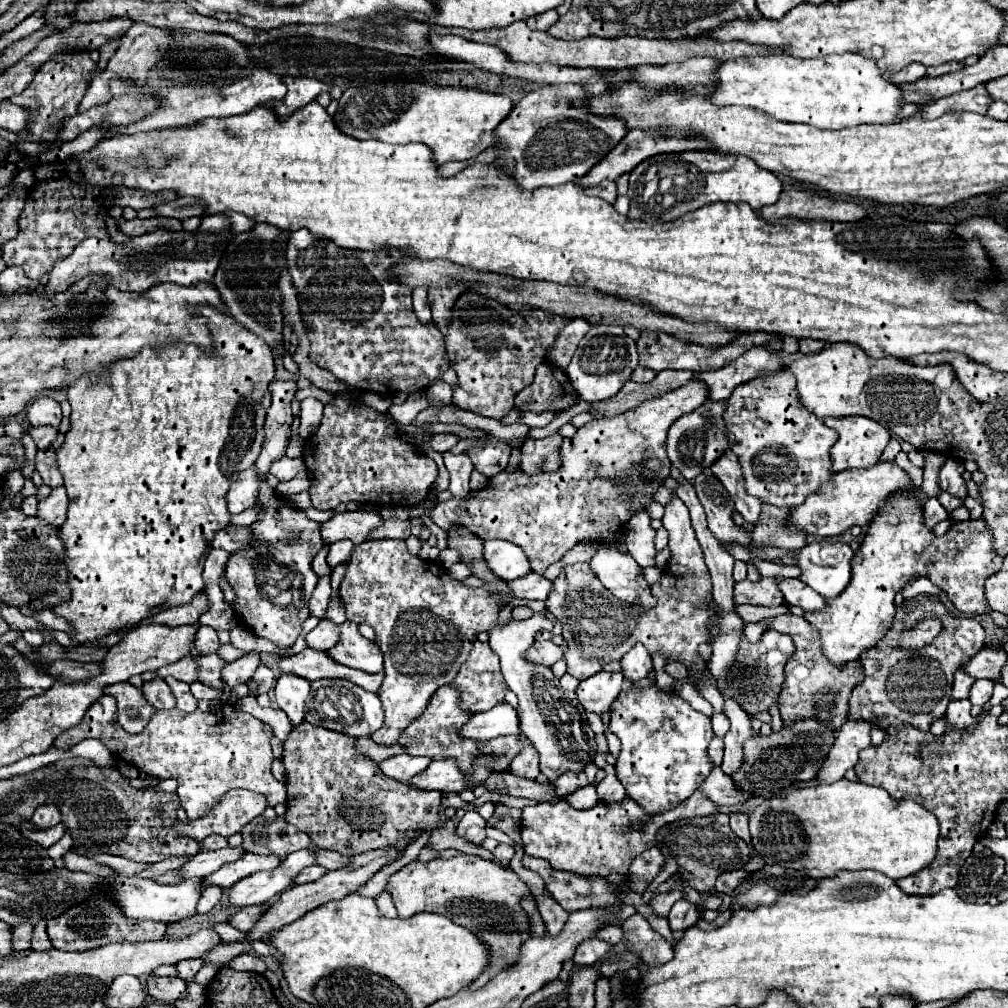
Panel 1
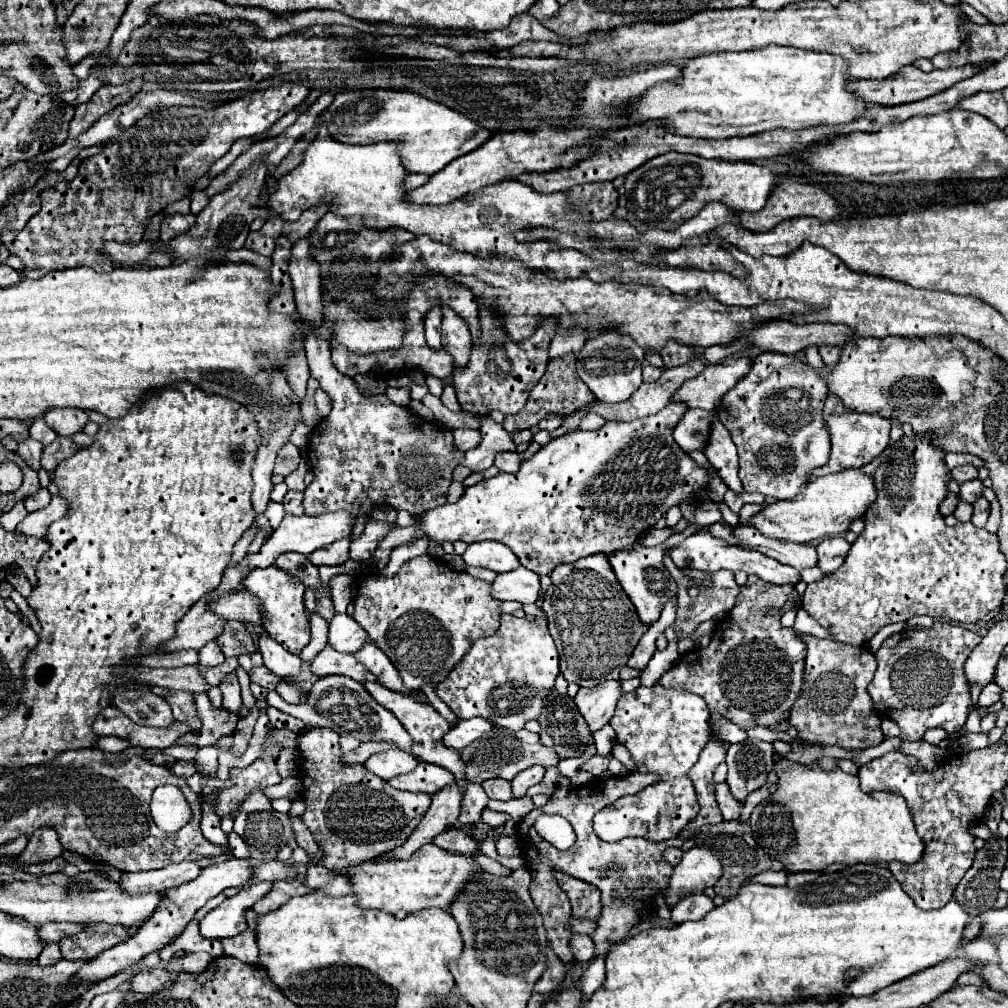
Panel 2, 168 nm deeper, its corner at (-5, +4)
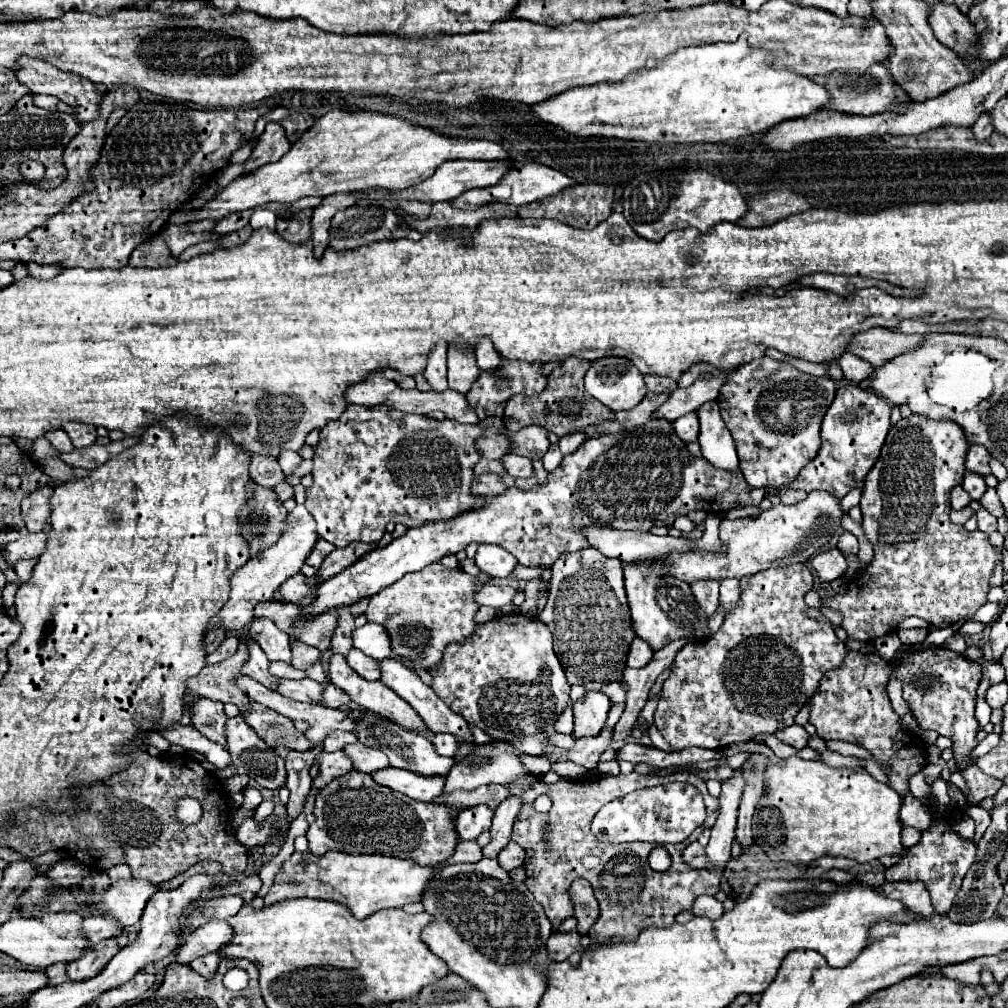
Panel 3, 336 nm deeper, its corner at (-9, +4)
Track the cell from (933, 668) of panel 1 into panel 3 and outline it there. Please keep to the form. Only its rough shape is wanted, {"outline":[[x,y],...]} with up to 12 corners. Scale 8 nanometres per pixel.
{"outline":[[945,645],[891,661],[919,729],[977,745],[983,665]]}

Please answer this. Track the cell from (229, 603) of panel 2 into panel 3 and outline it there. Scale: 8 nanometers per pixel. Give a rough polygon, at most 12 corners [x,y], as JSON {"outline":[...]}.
{"outline":[[261,601],[271,619],[291,639],[327,651],[337,611],[307,617],[289,601]]}

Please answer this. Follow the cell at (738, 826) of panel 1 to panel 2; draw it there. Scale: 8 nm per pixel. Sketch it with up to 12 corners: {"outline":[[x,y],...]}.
{"outline":[[719,783],[715,795],[723,819],[739,819],[741,803],[729,785]]}

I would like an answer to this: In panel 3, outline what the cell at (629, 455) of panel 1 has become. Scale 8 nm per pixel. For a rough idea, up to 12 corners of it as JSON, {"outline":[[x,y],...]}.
{"outline":[[667,419],[585,439],[545,483],[411,527],[317,587],[317,615],[469,543],[551,567],[589,525],[649,531],[765,489]]}

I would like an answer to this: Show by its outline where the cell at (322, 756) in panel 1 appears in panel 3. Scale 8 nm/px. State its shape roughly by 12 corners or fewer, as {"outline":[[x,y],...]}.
{"outline":[[355,771],[325,785],[307,841],[445,863],[449,809]]}

